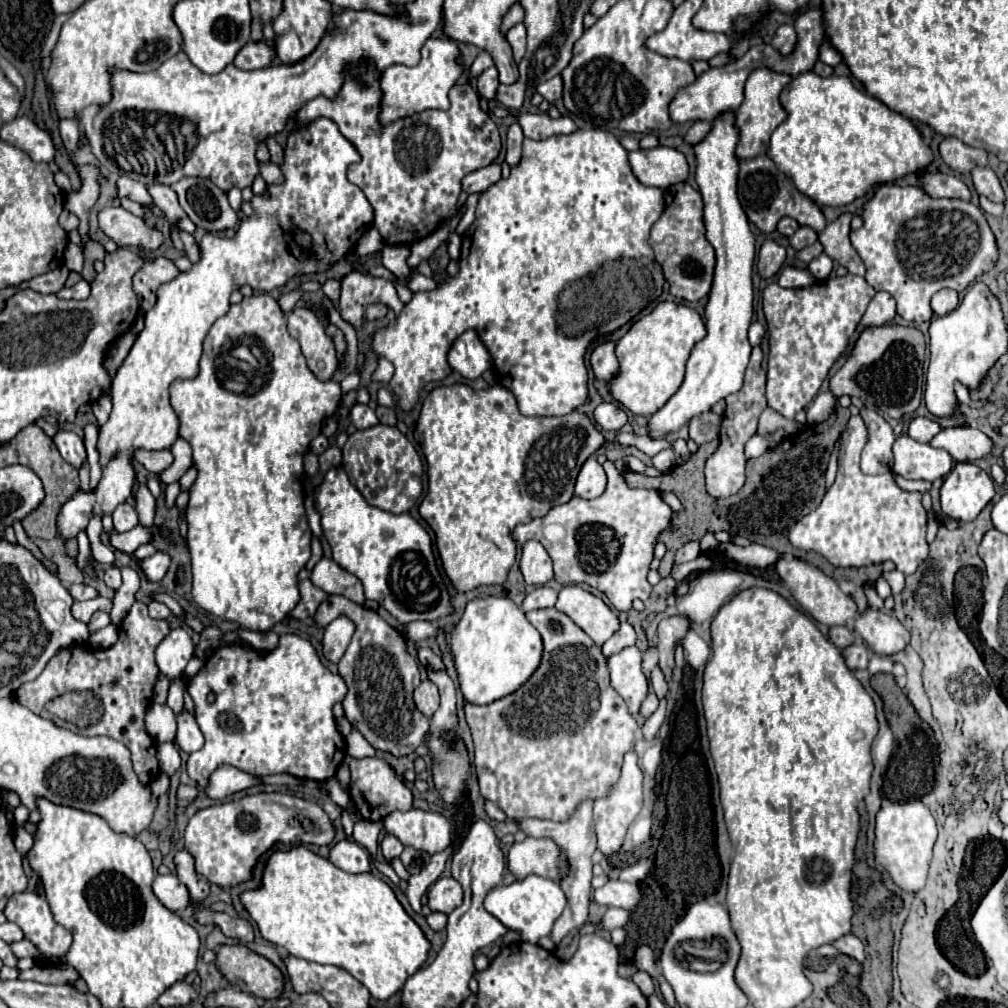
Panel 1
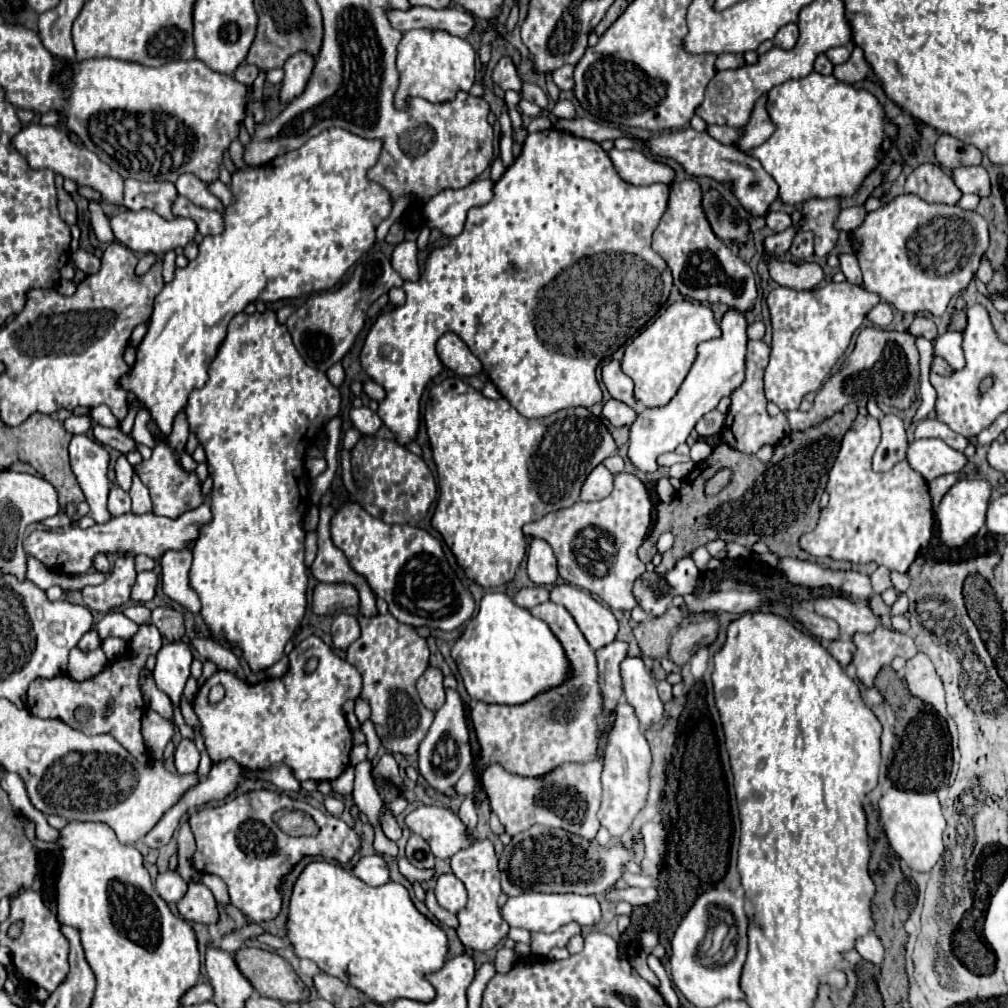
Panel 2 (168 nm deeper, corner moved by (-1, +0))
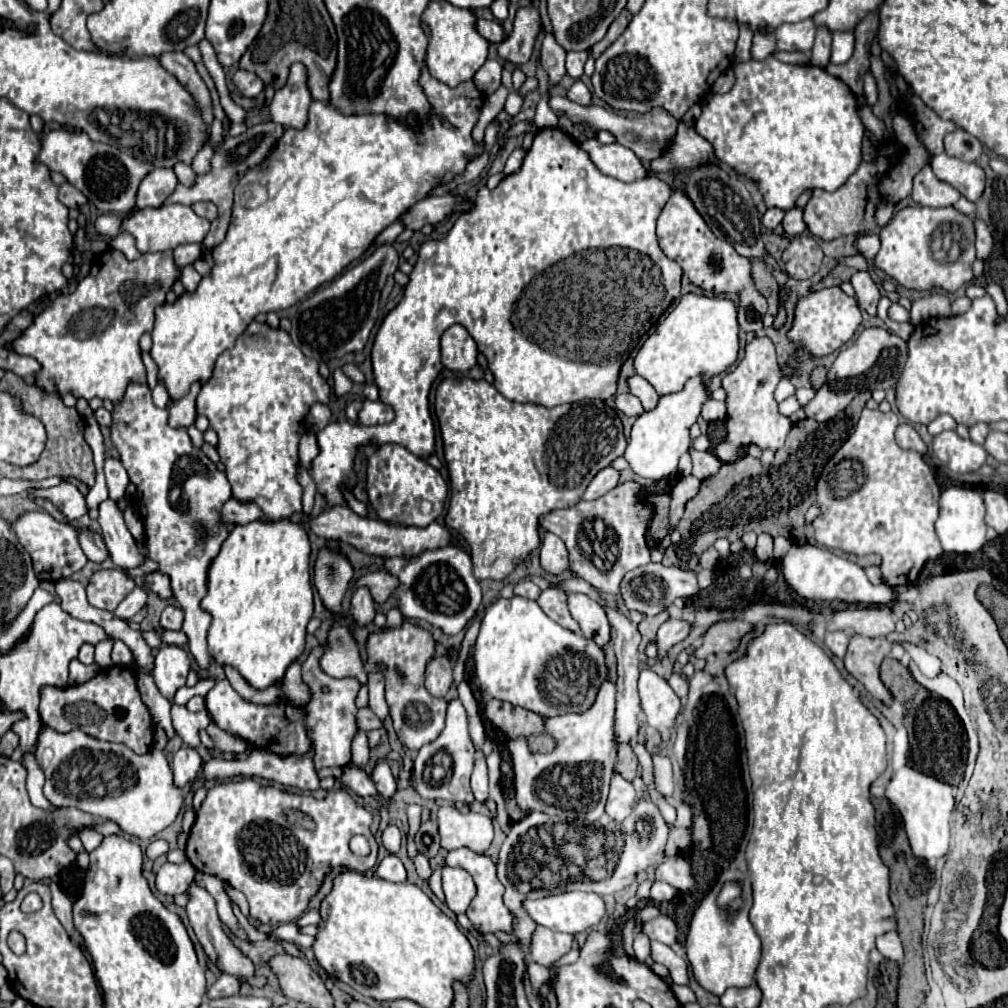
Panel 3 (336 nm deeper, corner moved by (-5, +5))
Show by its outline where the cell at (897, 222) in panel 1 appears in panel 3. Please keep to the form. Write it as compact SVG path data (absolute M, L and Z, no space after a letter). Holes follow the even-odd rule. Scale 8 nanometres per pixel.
M907 207L901 209L881 231L881 249L875 265L893 277L905 289L941 287L947 293L957 291L973 279L971 263L975 261L973 219L957 213L953 207Z

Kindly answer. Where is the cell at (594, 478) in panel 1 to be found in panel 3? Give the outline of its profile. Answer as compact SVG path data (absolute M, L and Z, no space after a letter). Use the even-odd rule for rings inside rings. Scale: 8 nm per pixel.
M605 467L593 477L593 481L589 483L589 487L583 493L583 499L587 499L587 501L599 499L601 495L615 489L617 485L619 485L619 473L613 467Z

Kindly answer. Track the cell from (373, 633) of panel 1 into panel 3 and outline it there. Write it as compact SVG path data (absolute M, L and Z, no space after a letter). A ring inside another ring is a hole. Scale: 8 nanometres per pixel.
M403 621L399 629L387 627L379 633L369 635L367 639L369 661L365 663L365 671L369 673L381 669L385 673L385 697L393 717L393 727L399 741L407 749L421 749L423 745L435 741L445 727L447 701L443 697L433 697L423 683L423 673L433 657L433 647L433 635L407 621Z

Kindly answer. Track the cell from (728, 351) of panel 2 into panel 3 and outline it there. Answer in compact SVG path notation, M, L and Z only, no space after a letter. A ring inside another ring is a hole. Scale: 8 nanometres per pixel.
M691 379L683 391L663 395L659 405L653 411L645 411L633 425L631 437L625 449L625 459L631 465L633 473L651 481L661 481L673 473L677 473L677 463L683 453L689 451L691 437L689 427L697 421L703 403L709 399L707 383L701 379Z

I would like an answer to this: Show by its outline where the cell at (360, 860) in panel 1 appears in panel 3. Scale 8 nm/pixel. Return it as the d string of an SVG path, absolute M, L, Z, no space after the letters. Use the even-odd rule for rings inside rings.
M387 855L387 857L379 863L377 875L379 875L381 879L393 881L393 883L403 883L403 881L407 881L407 871L405 871L403 863L401 863L395 855Z

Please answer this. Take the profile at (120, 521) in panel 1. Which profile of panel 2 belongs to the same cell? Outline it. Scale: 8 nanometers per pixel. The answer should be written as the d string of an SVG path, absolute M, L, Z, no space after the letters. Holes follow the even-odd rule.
M113 486L109 492L109 512L111 516L123 516L131 512L131 498L119 486Z

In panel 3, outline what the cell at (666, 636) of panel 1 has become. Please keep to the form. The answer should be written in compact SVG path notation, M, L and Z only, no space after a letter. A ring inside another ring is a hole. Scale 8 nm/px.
M721 621L717 625L713 625L705 637L703 637L703 645L695 649L695 655L699 659L707 659L707 655L711 653L719 653L719 651L727 651L733 653L739 647L739 641L743 635L747 635L753 629L751 623L747 621Z

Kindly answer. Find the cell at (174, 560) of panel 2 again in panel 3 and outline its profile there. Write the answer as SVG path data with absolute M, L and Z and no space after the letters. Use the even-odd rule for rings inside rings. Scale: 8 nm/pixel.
M129 383L125 389L121 401L113 405L113 423L111 423L111 441L115 449L119 451L119 459L123 467L129 473L131 483L137 487L137 497L135 497L135 509L143 519L145 525L145 545L147 545L147 557L153 559L159 565L161 573L167 573L171 577L171 589L175 599L179 601L183 613L185 613L185 623L183 623L183 633L187 635L187 651L193 657L195 665L199 671L209 669L209 653L207 653L207 631L211 623L211 615L205 613L199 603L207 595L207 571L209 563L219 555L221 543L229 537L229 525L221 523L221 507L225 501L233 497L231 485L225 473L221 473L211 459L205 457L201 449L197 449L189 435L187 429L173 429L169 427L167 419L169 413L167 409L159 409L151 401L151 389L147 383ZM179 487L181 499L185 501L185 509L175 509L169 501L171 491Z

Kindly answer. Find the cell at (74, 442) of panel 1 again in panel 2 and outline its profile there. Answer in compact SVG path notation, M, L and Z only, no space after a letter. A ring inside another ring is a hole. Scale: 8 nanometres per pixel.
M73 436L67 450L71 470L77 476L79 486L91 506L91 516L97 524L107 522L111 518L111 514L107 512L107 494L111 486L107 478L109 452L105 450L105 446L87 436Z

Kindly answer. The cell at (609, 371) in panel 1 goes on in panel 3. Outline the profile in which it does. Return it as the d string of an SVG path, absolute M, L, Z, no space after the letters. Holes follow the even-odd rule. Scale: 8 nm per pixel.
M633 375L633 377L629 379L629 389L631 389L633 395L637 395L637 397L641 399L641 403L643 403L643 407L645 407L647 411L651 411L651 409L657 405L659 395L657 395L657 391L651 387L651 383L645 381L643 377Z

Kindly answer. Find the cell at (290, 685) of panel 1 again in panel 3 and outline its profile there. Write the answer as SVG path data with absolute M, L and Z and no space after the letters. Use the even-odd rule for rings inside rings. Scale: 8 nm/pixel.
M315 647L307 661L303 663L303 681L311 687L313 697L311 701L297 709L287 699L273 703L273 705L253 705L237 695L237 691L231 687L227 679L217 681L215 687L207 693L207 711L211 719L227 733L237 735L245 739L247 743L253 743L259 749L267 749L275 755L303 755L311 747L315 749L315 767L345 767L351 763L351 741L357 733L355 725L355 697L359 693L359 681L349 679L335 679L325 675L319 669L319 659L323 655L325 647Z

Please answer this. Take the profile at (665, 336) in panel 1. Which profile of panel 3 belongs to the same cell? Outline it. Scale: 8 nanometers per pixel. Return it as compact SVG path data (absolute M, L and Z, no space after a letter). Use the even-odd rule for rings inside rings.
M687 293L683 295L681 303L667 315L667 319L655 329L655 333L647 337L647 341L643 343L643 347L635 357L635 371L637 375L645 377L659 395L669 395L681 391L691 377L701 377L703 381L709 381L715 375L721 375L737 361L737 353L739 353L737 305L726 297Z

